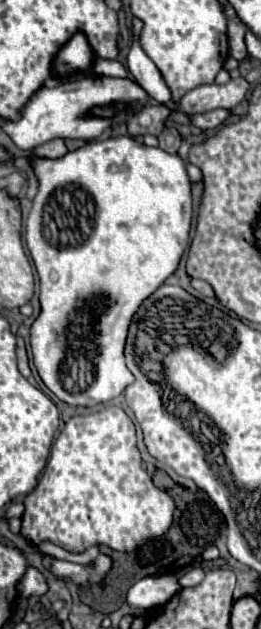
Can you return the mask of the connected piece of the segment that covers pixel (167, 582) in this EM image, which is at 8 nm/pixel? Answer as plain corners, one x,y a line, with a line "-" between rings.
145,576
137,580
127,592
127,604
133,610
149,610
165,604
181,590
177,576

